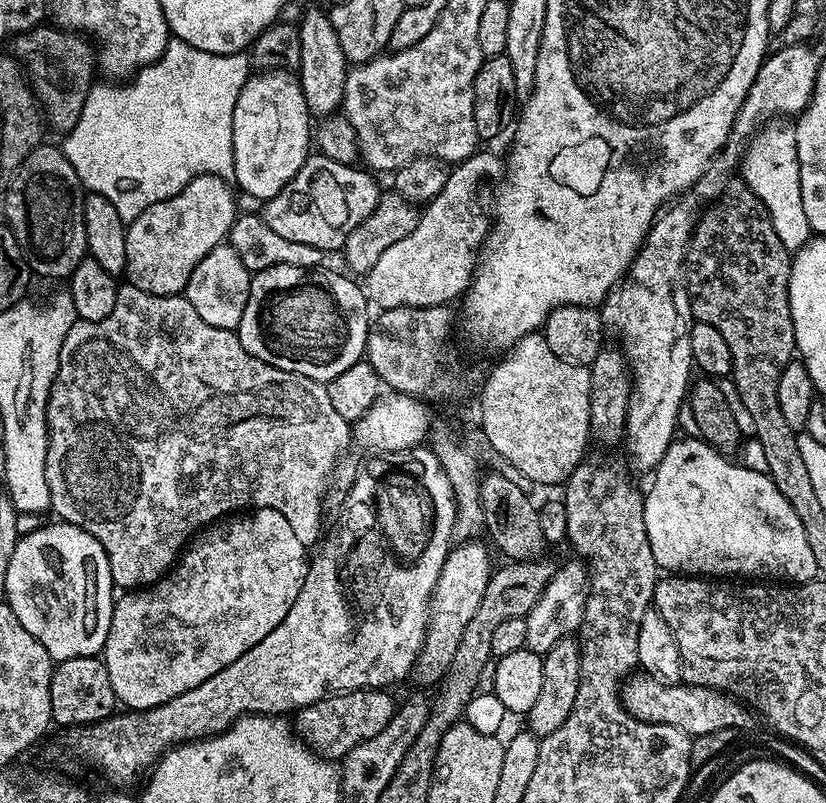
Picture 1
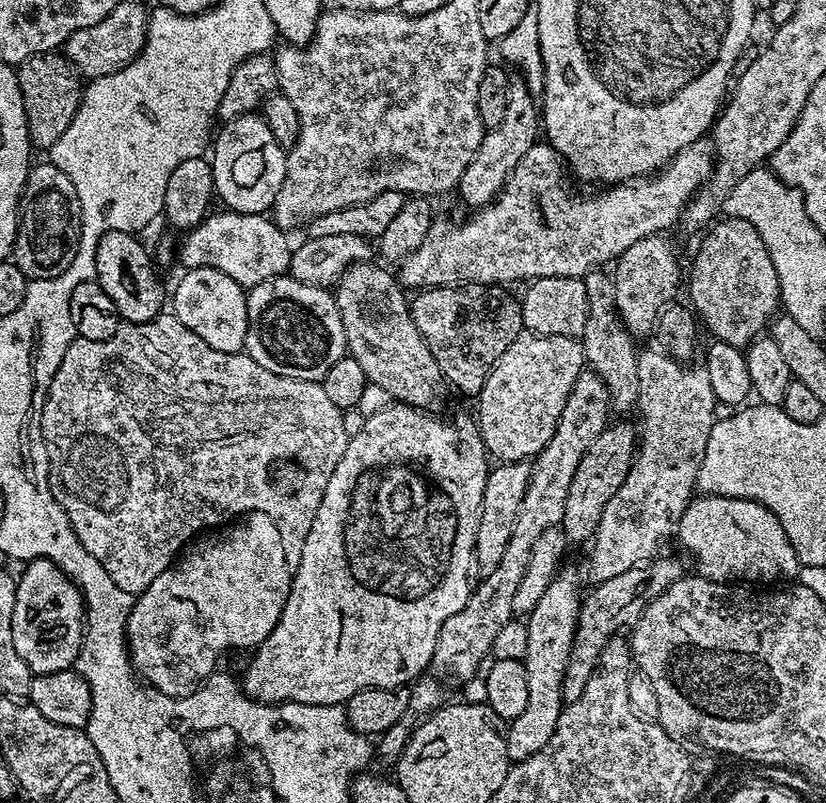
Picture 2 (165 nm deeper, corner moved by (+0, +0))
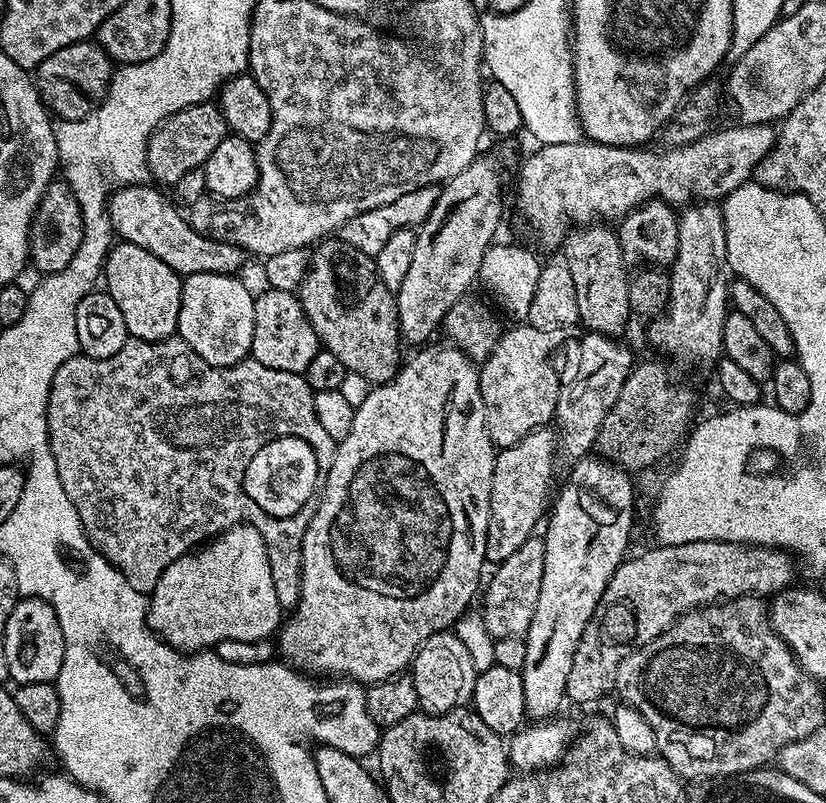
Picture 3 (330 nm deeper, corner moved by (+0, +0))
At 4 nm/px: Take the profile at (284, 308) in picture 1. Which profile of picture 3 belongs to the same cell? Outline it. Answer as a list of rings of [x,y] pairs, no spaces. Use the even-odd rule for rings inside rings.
[[[277,288],[255,297],[255,302],[251,359],[274,370],[303,373],[318,348],[318,337],[304,312],[303,303],[293,293]]]

